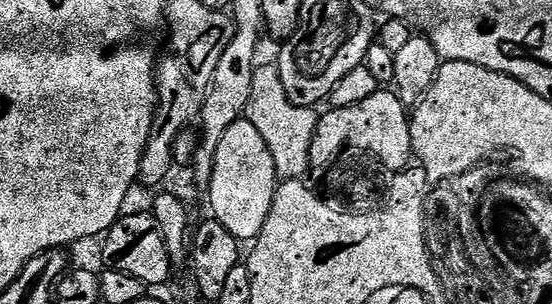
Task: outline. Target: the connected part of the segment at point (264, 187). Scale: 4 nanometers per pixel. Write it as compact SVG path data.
M247 118L237 120L235 126L227 126L227 134L223 134L219 150L215 150L213 177L207 185L209 204L213 207L212 219L227 226L227 230L231 230L238 242L256 240L265 228L278 183L275 162L271 158L267 142L263 142L263 134L259 134L259 130L255 130Z

